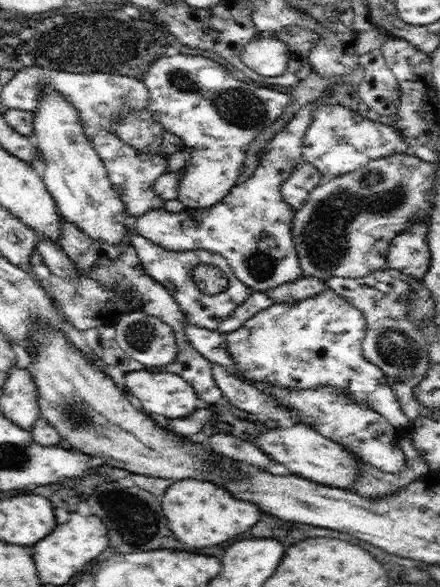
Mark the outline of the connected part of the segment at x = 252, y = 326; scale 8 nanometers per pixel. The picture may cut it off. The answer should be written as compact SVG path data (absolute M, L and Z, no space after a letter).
M327 287L312 298L284 303L274 303L257 312L252 318L235 331L225 333L226 348L235 360L234 375L246 381L267 382L282 388L308 390L324 384L335 386L347 392L351 400L358 404L367 404L378 414L388 419L397 429L408 427L408 417L402 412L395 390L391 387L388 377L380 367L365 359L362 344L367 333L367 321L361 310L350 304L335 290Z

